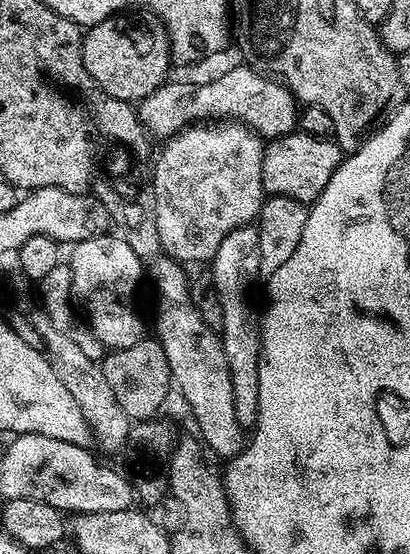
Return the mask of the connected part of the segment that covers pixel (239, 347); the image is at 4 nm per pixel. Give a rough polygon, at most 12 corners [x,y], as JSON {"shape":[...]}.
{"shape":[[257,227],[222,240],[210,267],[218,334],[243,428],[257,420],[259,281]]}

